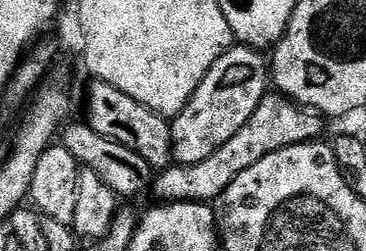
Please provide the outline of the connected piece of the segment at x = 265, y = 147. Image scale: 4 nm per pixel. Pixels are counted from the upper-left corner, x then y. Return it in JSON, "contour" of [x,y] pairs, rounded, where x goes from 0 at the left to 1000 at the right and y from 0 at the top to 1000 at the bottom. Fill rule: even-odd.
{"contour":[[[732,378],[689,442],[689,474],[645,522],[612,570],[612,586],[598,586],[593,602],[579,602],[568,633],[546,633],[546,649],[533,657],[489,657],[467,649],[456,673],[440,677],[418,709],[415,757],[432,781],[429,797],[443,809],[473,809],[478,801],[536,801],[544,809],[585,809],[612,761],[623,761],[623,729],[656,697],[656,681],[678,681],[689,649],[710,649],[721,618],[743,618],[776,586],[817,578],[833,562],[863,562],[883,542],[883,470],[861,450],[855,434],[839,434],[831,418],[792,398],[790,386],[768,378]]]}

